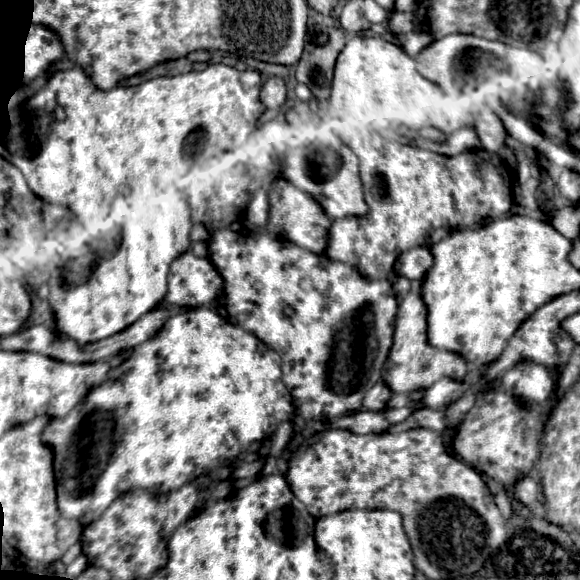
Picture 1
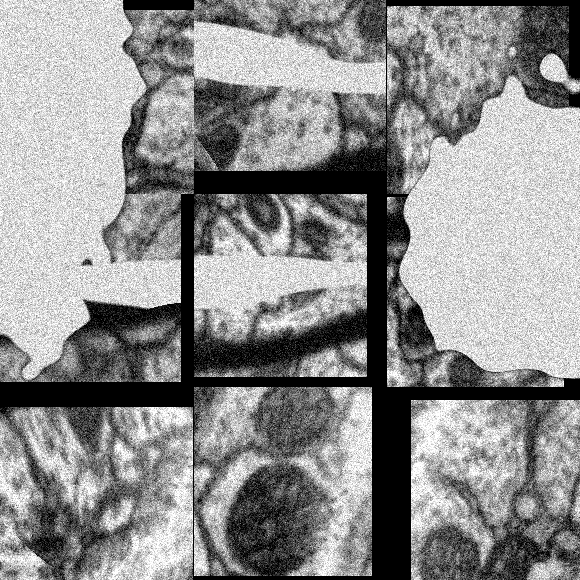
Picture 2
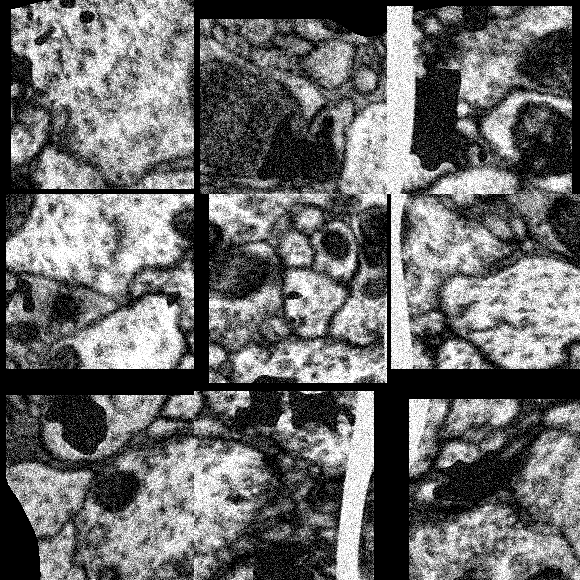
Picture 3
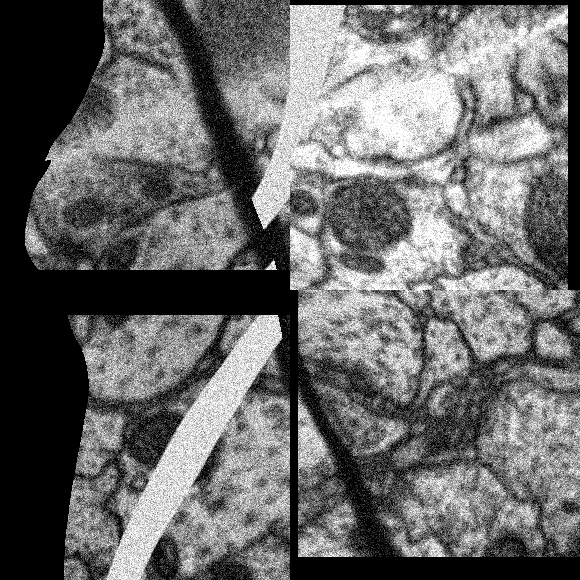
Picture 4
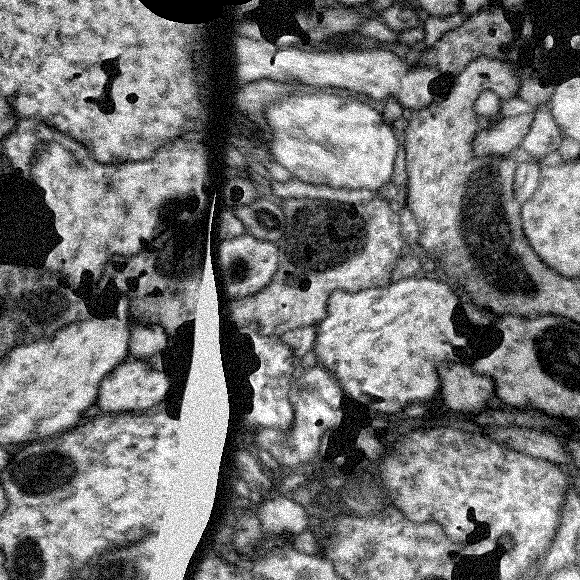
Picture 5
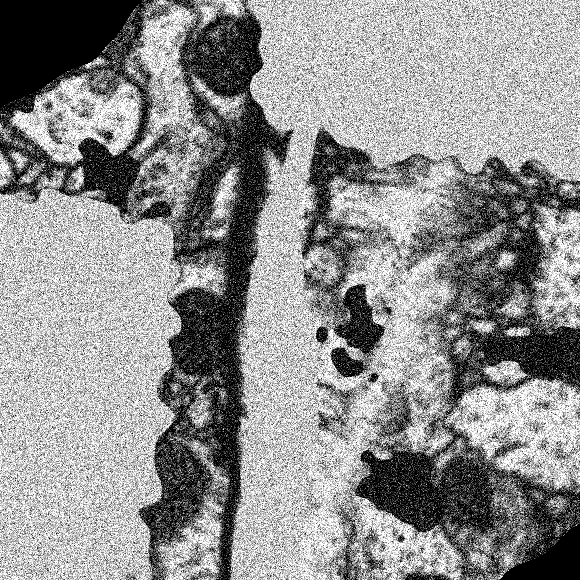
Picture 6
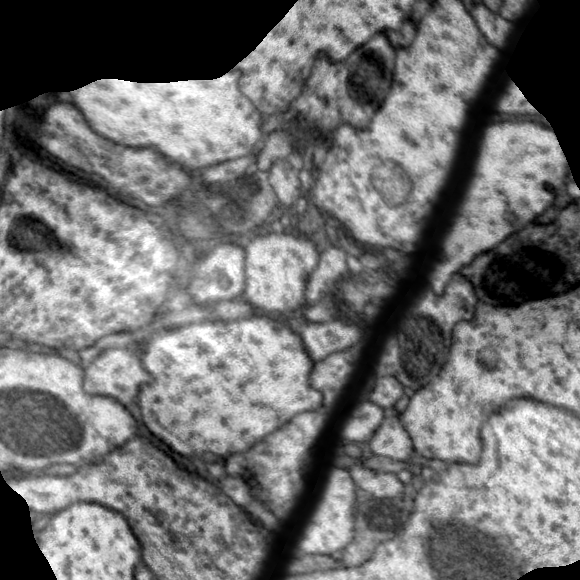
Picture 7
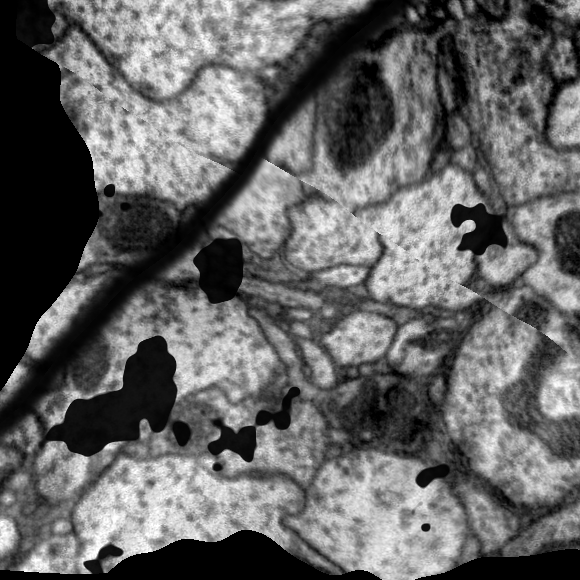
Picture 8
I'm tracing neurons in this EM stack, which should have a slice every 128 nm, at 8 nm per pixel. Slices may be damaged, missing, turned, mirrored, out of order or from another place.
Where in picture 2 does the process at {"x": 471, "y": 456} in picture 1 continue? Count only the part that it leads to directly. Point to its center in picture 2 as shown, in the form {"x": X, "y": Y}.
{"x": 486, "y": 437}

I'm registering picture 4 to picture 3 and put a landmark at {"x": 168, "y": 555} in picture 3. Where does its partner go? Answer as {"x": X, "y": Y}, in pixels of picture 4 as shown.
{"x": 247, "y": 539}

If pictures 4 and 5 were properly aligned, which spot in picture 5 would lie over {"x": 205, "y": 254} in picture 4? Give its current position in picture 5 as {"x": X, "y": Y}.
{"x": 83, "y": 373}

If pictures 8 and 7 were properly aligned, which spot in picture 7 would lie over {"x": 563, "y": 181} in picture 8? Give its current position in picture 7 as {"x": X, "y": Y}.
{"x": 105, "y": 472}

